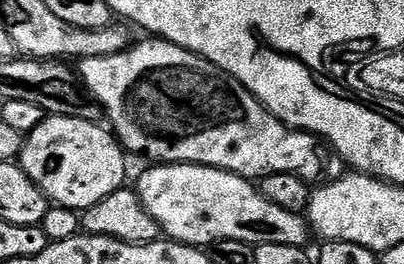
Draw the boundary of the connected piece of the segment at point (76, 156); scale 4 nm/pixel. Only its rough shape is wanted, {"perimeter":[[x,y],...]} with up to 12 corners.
{"perimeter":[[44,116],[17,158],[48,202],[74,211],[127,181],[102,124]]}

